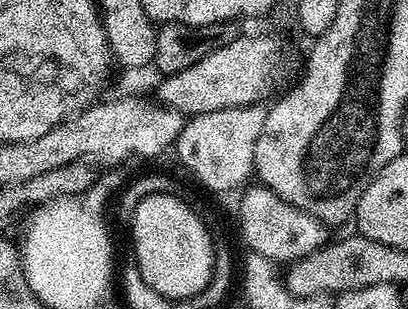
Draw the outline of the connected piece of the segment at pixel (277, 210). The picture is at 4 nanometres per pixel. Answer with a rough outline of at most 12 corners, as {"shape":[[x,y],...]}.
{"shape":[[264,185],[237,205],[249,253],[292,263],[326,226]]}

